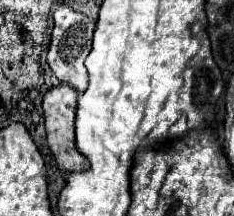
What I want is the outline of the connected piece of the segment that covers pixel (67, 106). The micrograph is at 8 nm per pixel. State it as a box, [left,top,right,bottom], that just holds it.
[43,83,89,171]

